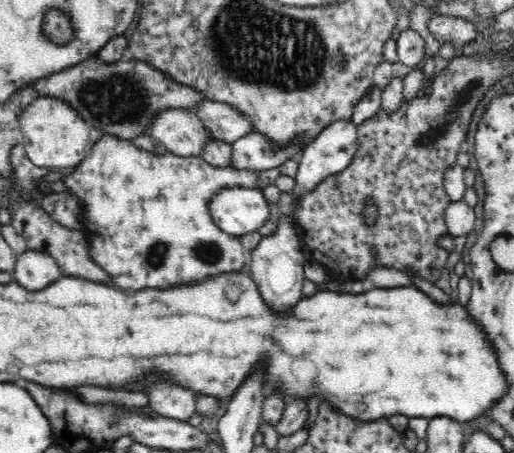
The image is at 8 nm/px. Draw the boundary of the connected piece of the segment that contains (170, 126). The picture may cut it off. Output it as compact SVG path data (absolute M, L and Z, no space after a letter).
M163 110L148 129L149 136L165 145L179 157L201 158L206 145L213 139L195 111Z

